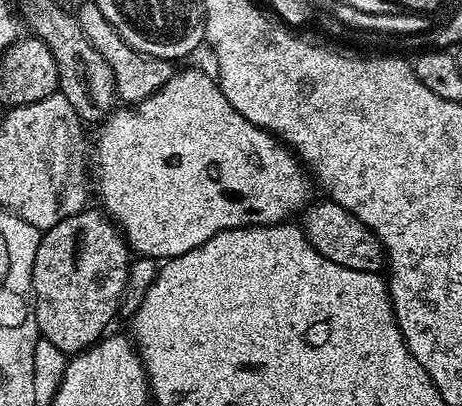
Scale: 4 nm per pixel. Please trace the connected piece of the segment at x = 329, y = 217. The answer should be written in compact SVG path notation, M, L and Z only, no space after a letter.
M329 198L311 203L301 213L300 227L305 232L312 246L328 262L336 262L336 266L344 266L351 272L377 272L381 273L386 268L386 252L382 249L380 238L360 218L353 216L344 206L334 203Z

